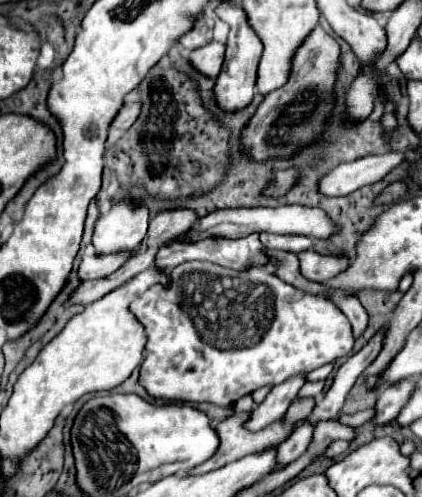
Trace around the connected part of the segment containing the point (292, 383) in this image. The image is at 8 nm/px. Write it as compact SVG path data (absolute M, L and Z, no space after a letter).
M299 374L299 376L293 376L279 386L273 386L271 392L267 394L267 398L251 410L249 420L245 422L247 430L259 432L259 430L267 428L271 422L281 420L281 416L287 412L291 402L297 398L297 392L303 384L305 384L305 376Z

